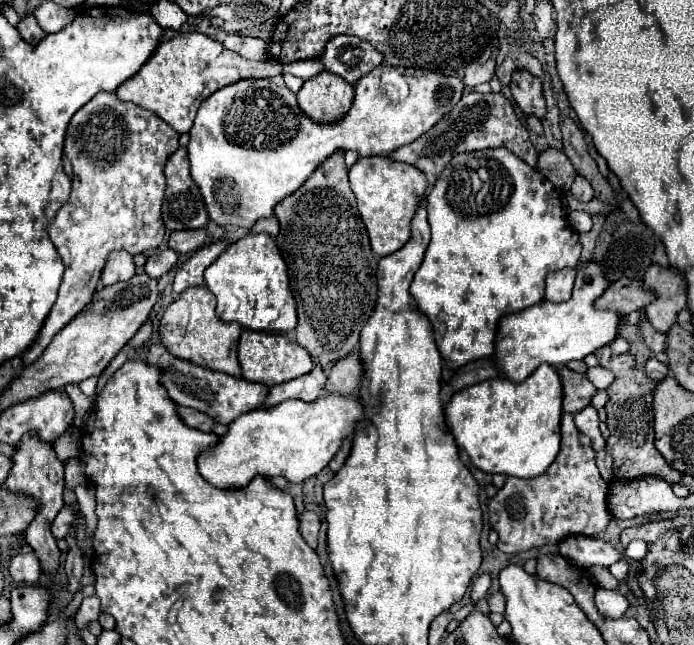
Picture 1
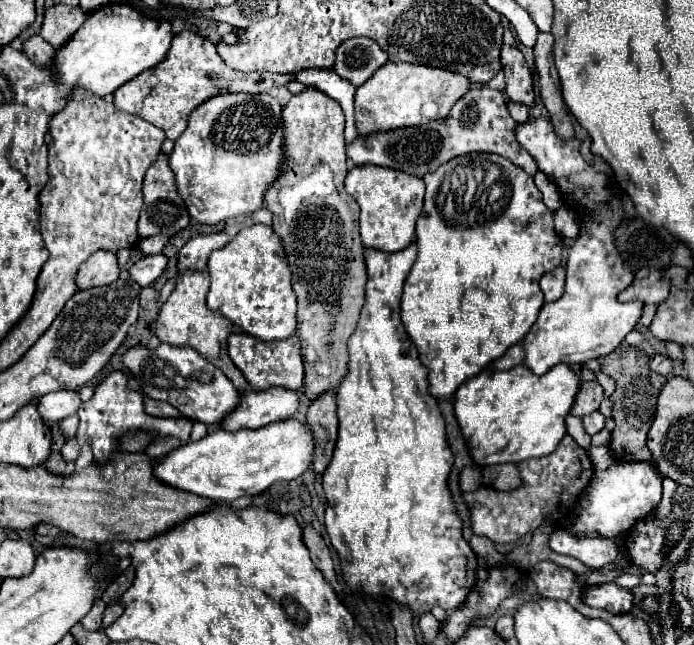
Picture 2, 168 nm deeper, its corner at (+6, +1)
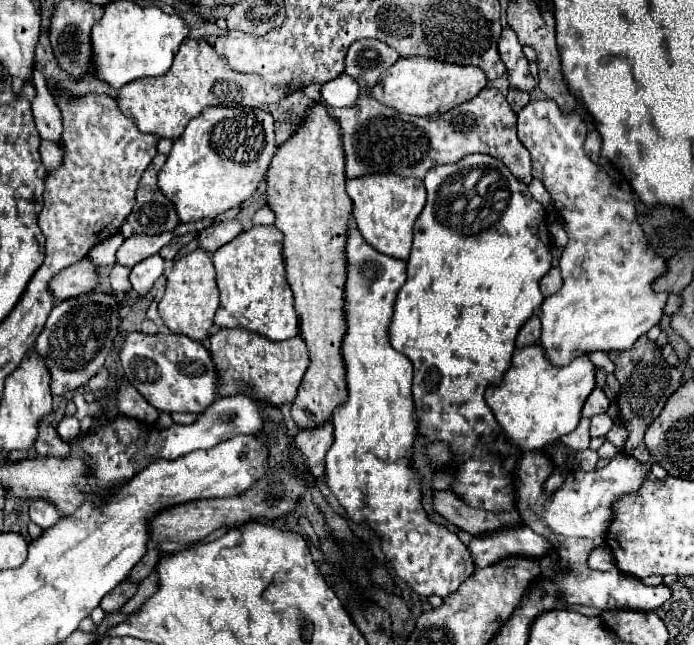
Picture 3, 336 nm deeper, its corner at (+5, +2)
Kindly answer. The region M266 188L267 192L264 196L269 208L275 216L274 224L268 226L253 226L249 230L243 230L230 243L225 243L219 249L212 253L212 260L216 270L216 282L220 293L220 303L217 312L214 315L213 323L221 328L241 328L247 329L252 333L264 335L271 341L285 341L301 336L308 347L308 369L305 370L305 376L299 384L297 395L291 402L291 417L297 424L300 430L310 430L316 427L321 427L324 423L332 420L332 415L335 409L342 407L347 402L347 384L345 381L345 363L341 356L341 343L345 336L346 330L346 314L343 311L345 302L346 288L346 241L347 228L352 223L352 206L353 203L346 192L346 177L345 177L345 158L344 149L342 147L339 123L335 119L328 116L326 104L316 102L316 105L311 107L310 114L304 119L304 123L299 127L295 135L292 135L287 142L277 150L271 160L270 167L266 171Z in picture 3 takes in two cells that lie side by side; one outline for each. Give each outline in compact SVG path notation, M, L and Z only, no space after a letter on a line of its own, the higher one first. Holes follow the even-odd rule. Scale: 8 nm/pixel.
M316 102L316 105L311 107L310 114L307 115L304 119L304 123L299 127L295 135L292 135L287 142L277 150L271 160L270 167L266 171L266 188L267 192L264 196L269 208L273 211L275 216L274 225L277 227L278 231L283 233L283 262L285 264L286 279L289 282L291 292L294 295L294 309L298 314L300 319L300 336L305 341L308 347L308 360L309 365L308 369L305 370L305 376L299 384L297 395L293 402L291 402L291 417L293 421L297 424L298 429L300 430L310 430L315 429L316 427L321 427L324 423L330 422L332 420L332 415L335 412L335 409L342 407L345 402L347 402L347 384L345 381L345 363L343 363L343 356L341 356L341 343L343 337L345 336L346 330L346 314L343 311L344 302L345 302L345 288L346 288L346 241L347 241L347 228L350 227L352 223L352 206L353 203L351 198L349 198L348 193L346 192L346 177L345 177L345 158L344 158L344 149L342 147L340 127L339 123L335 119L331 119L328 116L326 110L326 104Z
M274 224L253 226L212 253L220 293L219 307L213 318L217 327L247 329L271 341L300 336L300 319L294 309L294 295L283 262L283 238Z

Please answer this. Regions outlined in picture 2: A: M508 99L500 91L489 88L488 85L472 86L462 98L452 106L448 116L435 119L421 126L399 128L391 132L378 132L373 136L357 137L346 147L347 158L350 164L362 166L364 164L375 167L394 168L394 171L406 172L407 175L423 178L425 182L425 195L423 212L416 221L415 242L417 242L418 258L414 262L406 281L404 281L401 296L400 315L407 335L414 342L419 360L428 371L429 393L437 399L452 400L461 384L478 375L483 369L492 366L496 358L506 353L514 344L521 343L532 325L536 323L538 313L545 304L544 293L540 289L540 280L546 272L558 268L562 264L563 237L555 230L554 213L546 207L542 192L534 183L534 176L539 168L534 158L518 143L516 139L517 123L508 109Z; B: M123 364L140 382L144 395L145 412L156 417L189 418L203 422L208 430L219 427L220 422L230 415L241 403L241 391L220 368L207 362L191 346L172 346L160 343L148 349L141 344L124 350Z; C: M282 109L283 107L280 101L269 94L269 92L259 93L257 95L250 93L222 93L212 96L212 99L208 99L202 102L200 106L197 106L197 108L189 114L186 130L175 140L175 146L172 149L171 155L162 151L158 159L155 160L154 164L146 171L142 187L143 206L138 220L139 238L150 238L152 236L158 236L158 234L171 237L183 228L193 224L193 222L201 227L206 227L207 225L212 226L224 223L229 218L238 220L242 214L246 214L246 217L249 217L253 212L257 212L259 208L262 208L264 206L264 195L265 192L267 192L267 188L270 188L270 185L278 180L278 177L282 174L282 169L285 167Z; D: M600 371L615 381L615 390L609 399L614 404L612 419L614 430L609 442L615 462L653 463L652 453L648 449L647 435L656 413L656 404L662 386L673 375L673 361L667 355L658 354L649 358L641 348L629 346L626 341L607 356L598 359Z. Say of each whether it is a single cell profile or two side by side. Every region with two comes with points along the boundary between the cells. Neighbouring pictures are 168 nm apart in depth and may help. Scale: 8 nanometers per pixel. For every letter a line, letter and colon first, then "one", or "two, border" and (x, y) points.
A: two, border (533, 176), (527, 174), (503, 155), (492, 152), (468, 152), (448, 159), (422, 177)
B: two, border (144, 396), (147, 395), (153, 399), (168, 402), (183, 416)
C: two, border (169, 155), (168, 165), (174, 176), (177, 192), (185, 204), (186, 211), (192, 222)
D: two, border (650, 359), (648, 361), (649, 367), (667, 378)

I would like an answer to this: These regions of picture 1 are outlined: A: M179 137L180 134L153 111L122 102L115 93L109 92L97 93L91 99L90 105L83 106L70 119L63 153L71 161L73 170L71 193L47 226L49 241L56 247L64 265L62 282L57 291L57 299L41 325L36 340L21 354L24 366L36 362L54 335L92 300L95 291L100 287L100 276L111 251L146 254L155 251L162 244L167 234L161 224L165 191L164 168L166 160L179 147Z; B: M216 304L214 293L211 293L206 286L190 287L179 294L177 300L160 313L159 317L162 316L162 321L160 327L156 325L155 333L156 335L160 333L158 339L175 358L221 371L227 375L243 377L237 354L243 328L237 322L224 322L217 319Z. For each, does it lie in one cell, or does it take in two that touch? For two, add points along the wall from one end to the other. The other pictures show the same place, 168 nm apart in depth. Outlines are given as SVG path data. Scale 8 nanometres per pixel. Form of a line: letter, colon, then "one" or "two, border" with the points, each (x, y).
A: one
B: one

